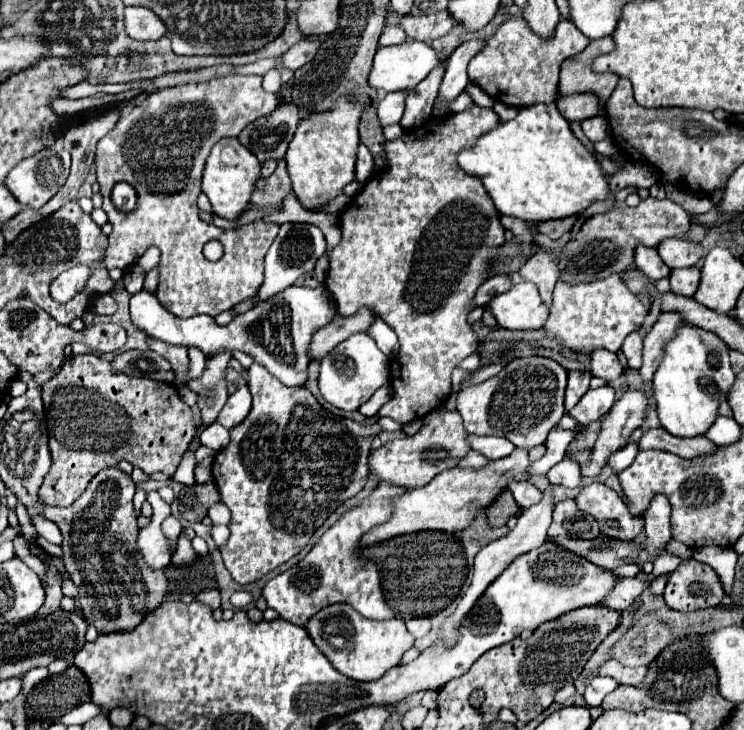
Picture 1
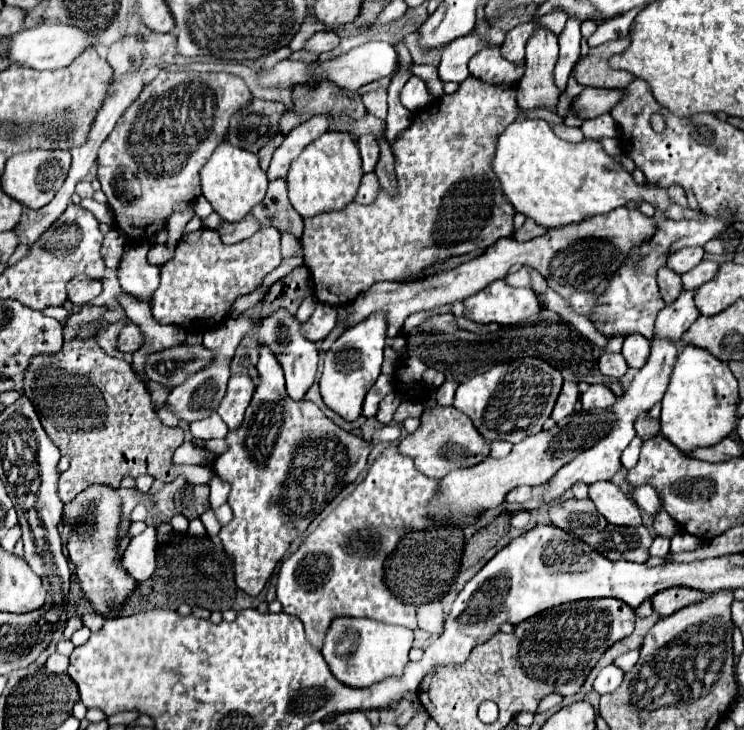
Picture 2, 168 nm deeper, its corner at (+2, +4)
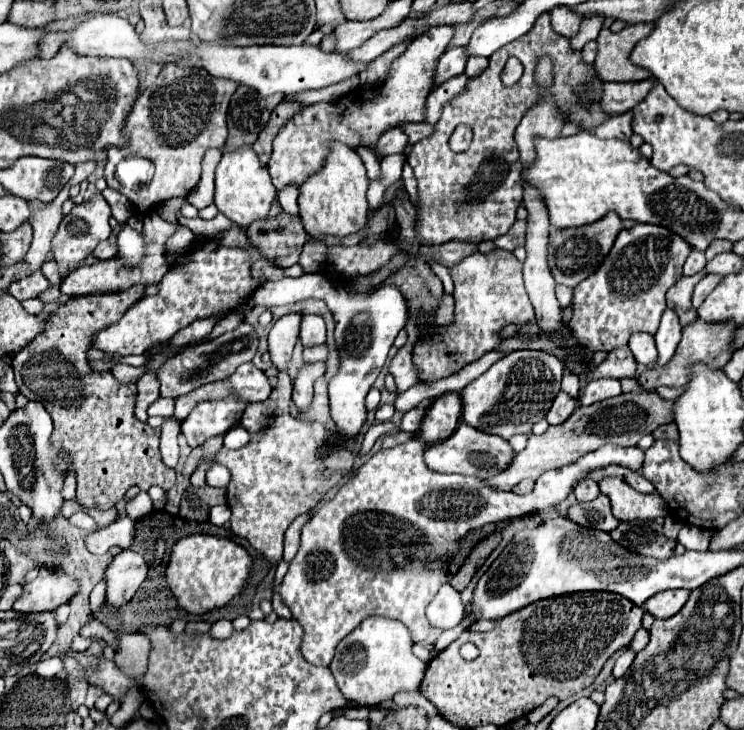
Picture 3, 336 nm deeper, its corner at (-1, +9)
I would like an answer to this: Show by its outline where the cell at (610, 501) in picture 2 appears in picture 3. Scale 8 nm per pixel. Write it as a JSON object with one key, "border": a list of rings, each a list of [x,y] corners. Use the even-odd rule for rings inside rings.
{"border":[[[606,477],[598,483],[612,503],[612,513],[620,521],[628,519],[656,519],[668,515],[668,505],[658,493],[638,493],[618,477]]]}

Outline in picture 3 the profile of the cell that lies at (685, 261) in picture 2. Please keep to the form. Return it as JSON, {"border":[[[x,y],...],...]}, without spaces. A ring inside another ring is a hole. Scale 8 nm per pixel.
{"border":[[[692,249],[692,253],[688,255],[686,263],[684,263],[684,275],[696,275],[704,269],[706,265],[706,257],[700,249]]]}

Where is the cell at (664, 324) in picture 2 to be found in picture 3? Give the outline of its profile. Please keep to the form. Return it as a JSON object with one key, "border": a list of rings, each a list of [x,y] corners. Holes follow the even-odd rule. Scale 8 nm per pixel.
{"border":[[[706,275],[696,287],[694,287],[694,293],[692,293],[692,305],[694,309],[698,309],[702,305],[702,301],[706,299],[706,295],[720,283],[720,275]]]}

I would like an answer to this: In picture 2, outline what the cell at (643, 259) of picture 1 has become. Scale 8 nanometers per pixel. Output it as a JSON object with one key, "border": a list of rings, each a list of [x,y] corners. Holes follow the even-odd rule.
{"border":[[[661,268],[659,274],[657,274],[657,280],[659,280],[659,290],[661,290],[661,296],[667,304],[675,302],[679,298],[679,294],[683,292],[683,282],[681,282],[681,276],[675,274],[673,270],[669,268]]]}

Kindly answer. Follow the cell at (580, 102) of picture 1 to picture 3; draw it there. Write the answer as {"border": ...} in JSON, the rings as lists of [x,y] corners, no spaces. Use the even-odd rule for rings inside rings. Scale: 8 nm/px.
{"border":[[[652,79],[636,83],[604,83],[602,85],[602,111],[608,115],[618,115],[630,111],[638,101],[646,97],[652,87]]]}

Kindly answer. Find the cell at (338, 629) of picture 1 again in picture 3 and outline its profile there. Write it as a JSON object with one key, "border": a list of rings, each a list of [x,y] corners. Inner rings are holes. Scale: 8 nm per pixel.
{"border":[[[376,615],[366,617],[338,643],[336,655],[330,663],[334,679],[344,697],[354,705],[376,707],[380,701],[392,699],[398,691],[418,689],[426,671],[426,663],[416,659],[412,645],[410,629],[404,623]]]}

